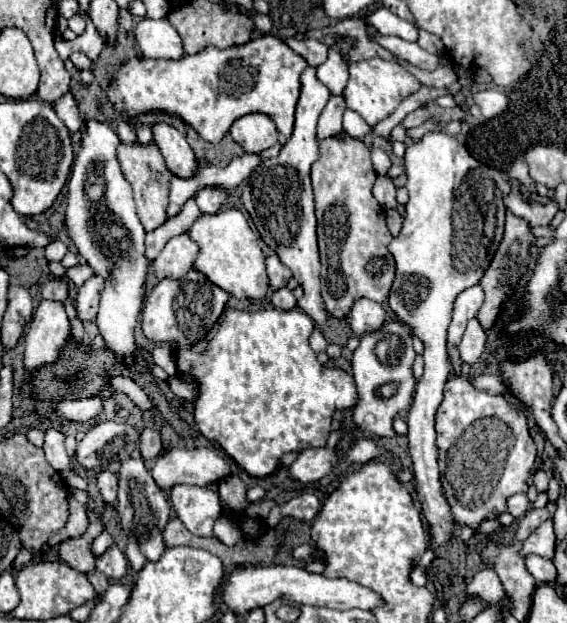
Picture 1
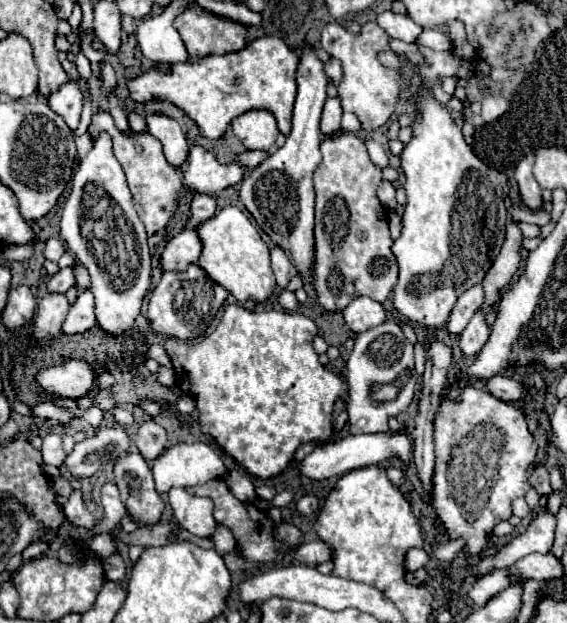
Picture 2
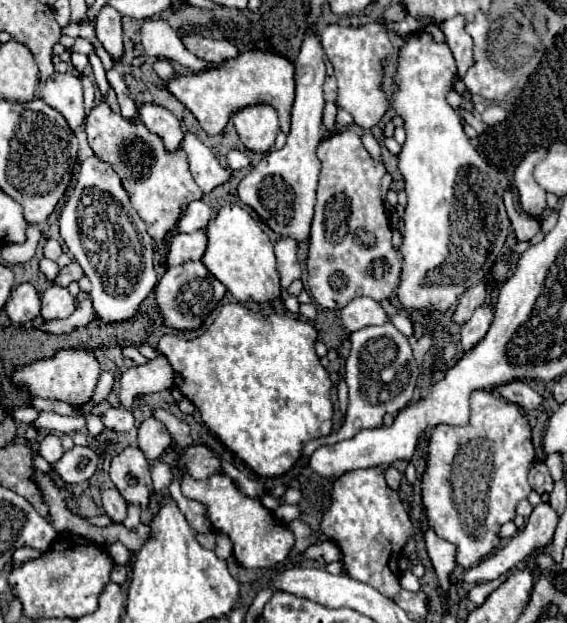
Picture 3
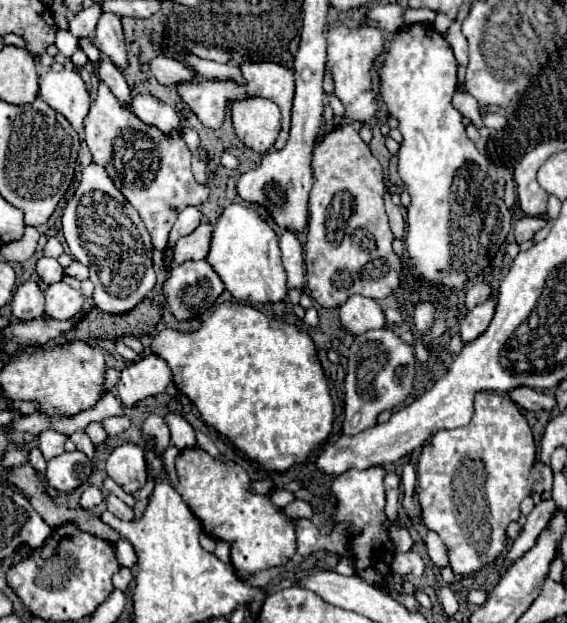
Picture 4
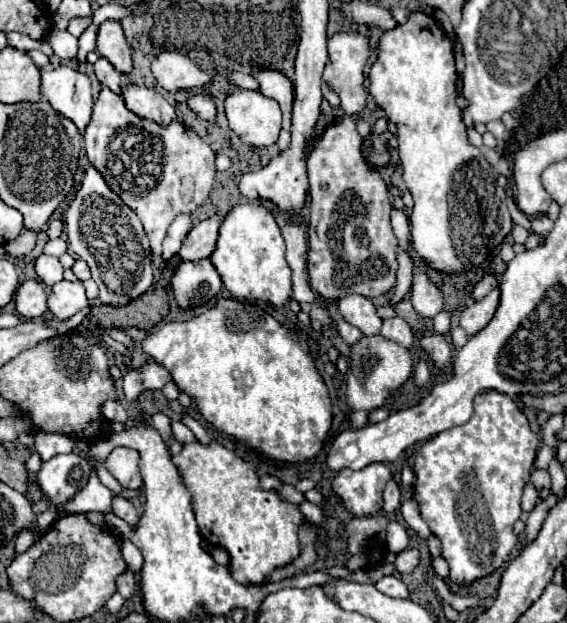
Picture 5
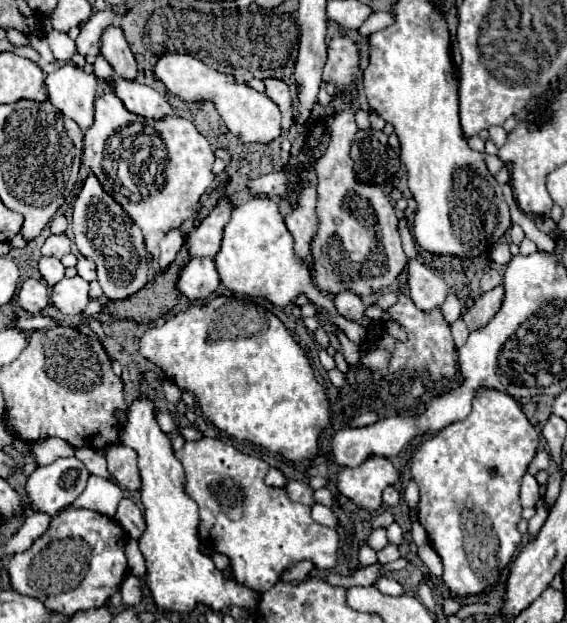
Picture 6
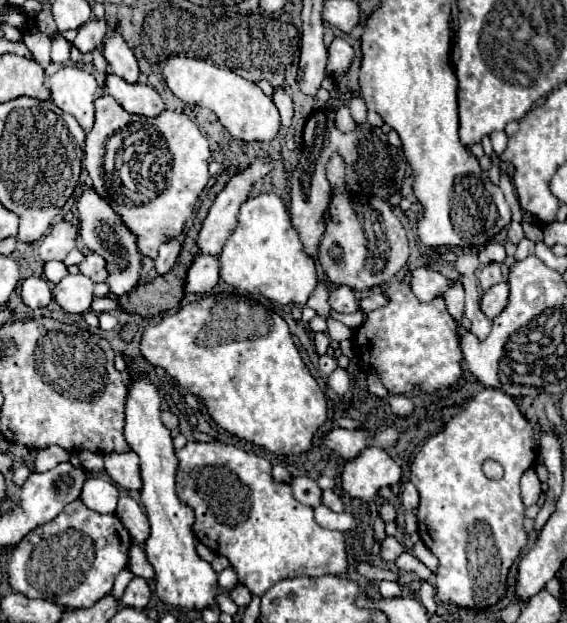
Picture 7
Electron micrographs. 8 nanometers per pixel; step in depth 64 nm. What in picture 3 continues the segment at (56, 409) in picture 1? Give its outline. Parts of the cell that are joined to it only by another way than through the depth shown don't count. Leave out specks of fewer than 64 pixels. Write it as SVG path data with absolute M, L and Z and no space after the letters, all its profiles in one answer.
M24 406L24 408L14 410L14 412L8 414L8 416L12 416L14 422L26 422L26 424L30 424L30 422L38 416L38 412L36 412L34 408L30 408L30 406Z

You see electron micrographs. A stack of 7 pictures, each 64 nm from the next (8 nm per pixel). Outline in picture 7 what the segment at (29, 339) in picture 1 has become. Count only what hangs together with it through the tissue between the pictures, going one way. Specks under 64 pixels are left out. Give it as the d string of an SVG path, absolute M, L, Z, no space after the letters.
M68 274L56 284L54 298L62 310L70 314L84 314L90 310L94 300L94 282L84 274Z

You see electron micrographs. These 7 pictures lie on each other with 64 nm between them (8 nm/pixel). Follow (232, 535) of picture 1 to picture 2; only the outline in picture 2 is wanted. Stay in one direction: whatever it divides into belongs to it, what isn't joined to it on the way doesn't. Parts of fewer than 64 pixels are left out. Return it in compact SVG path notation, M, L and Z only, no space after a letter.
M218 526L216 532L214 532L214 536L212 536L212 540L214 540L214 544L216 544L214 550L216 550L220 556L236 550L236 540L234 540L232 532L230 532L226 526Z

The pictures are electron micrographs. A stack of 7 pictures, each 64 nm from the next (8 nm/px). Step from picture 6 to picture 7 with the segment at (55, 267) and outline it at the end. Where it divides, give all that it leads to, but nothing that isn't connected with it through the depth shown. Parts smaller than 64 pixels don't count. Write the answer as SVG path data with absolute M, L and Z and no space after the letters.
M46 262L44 264L44 274L46 274L46 278L50 282L56 284L56 282L60 282L68 274L68 270L66 270L64 262Z

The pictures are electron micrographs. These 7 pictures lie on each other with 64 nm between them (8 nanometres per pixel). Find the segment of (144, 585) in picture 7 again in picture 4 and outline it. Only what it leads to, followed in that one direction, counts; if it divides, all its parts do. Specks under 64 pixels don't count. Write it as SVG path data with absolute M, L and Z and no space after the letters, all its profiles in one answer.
M120 568L118 574L114 574L114 586L116 586L118 590L126 592L128 586L130 586L130 582L132 582L132 572L130 572L128 568Z

